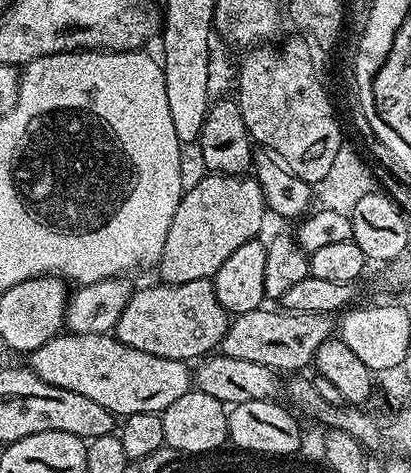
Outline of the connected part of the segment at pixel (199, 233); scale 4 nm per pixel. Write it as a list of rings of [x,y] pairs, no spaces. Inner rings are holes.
[[[214,173],[204,176],[184,190],[177,213],[173,213],[173,222],[169,224],[165,249],[161,249],[157,270],[163,278],[160,280],[172,287],[185,285],[185,281],[214,277],[235,250],[260,234],[263,215],[268,214],[261,185],[255,178]]]

